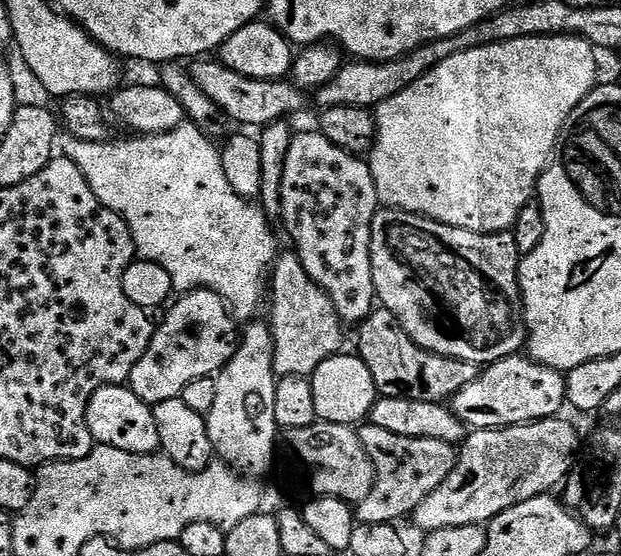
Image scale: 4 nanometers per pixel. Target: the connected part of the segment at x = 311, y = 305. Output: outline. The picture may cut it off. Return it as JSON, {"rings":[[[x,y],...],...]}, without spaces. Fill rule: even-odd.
{"rings":[[[295,250],[277,254],[270,272],[270,299],[274,337],[274,369],[277,376],[312,374],[332,355],[341,354],[345,324],[341,322],[330,297],[310,279]]]}

